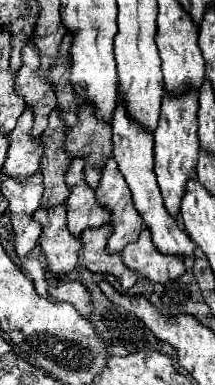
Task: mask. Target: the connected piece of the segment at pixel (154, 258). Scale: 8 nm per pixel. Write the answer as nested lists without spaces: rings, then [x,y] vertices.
[[[144,228],[140,238],[126,246],[122,252],[122,262],[126,268],[144,276],[150,282],[168,282],[184,274],[182,258],[162,258],[154,244],[150,242],[150,232]]]

